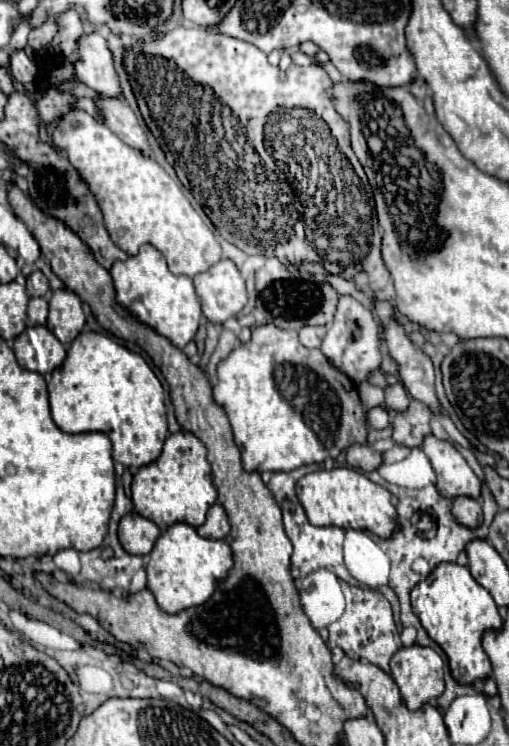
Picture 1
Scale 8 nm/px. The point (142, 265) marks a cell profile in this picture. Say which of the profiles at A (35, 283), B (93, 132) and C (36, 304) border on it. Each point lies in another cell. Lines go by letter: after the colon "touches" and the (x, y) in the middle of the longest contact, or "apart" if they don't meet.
A: apart
B: touches (163, 257)
C: apart

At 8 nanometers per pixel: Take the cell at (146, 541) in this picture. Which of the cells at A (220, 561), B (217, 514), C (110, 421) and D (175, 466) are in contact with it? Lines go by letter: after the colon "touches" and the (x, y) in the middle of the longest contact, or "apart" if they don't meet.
A: touches (154, 543)
B: apart
C: apart
D: touches (147, 519)

